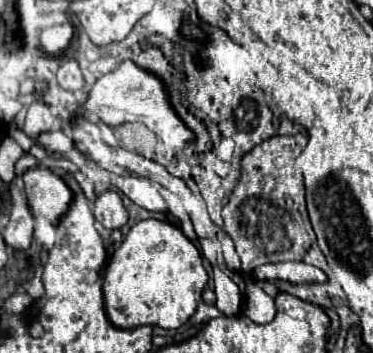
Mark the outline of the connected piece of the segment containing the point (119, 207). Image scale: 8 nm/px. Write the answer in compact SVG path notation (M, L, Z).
M114 189L104 191L94 199L92 213L96 221L100 221L106 229L120 229L128 221L128 209L122 201L122 195Z

